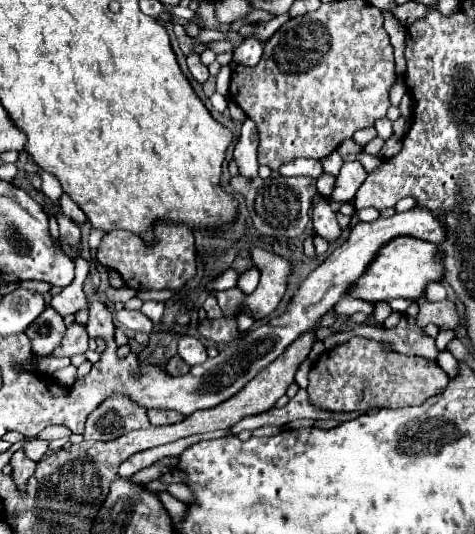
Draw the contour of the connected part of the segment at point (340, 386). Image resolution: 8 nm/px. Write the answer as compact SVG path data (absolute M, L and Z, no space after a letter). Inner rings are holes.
M351 337L347 343L325 351L309 373L309 401L319 409L333 413L371 413L385 407L421 405L429 397L441 393L447 385L447 373L437 361L415 355L401 355L387 349L382 342Z

